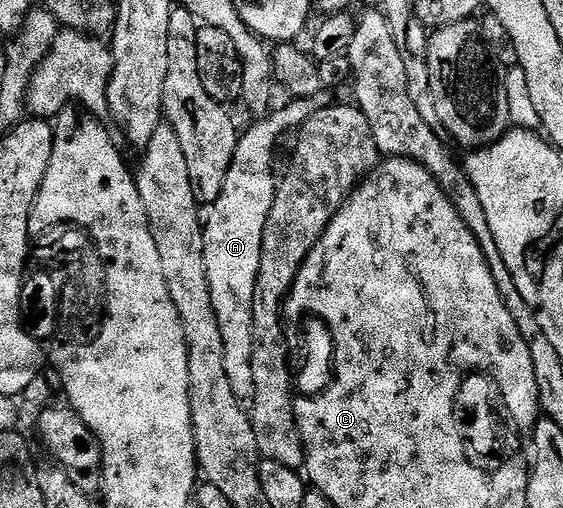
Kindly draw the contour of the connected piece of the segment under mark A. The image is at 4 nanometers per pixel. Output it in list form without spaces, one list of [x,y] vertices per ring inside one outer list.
[[[276,109],[254,120],[254,125],[238,136],[223,191],[208,210],[209,217],[207,213],[203,225],[207,283],[211,287],[211,307],[215,307],[219,335],[223,335],[223,363],[227,367],[227,379],[231,379],[231,387],[242,403],[252,402],[255,391],[255,378],[251,375],[251,303],[255,303],[263,227],[267,227],[267,215],[271,215],[271,203],[277,194],[273,156],[277,153],[277,137],[289,129],[288,111]]]

